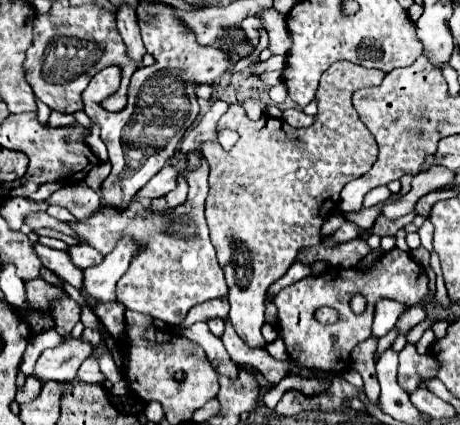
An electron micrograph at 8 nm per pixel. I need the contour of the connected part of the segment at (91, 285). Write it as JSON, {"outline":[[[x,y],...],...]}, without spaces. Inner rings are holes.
{"outline":[[[121,237],[103,263],[85,269],[83,293],[95,297],[97,301],[115,301],[115,285],[129,269],[135,253],[139,253],[137,241],[131,237]]]}

